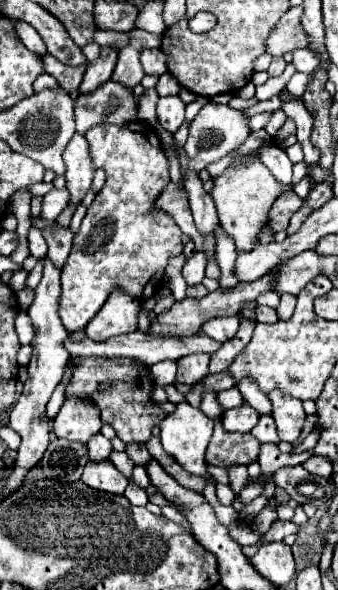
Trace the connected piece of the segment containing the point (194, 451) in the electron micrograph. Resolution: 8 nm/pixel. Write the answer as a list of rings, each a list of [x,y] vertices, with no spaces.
[[[183,402],[183,404],[177,404],[177,410],[161,422],[161,436],[159,438],[161,438],[161,444],[163,444],[165,452],[171,458],[175,458],[187,472],[191,472],[195,476],[203,476],[207,480],[207,486],[205,486],[203,494],[207,496],[207,500],[215,508],[215,504],[219,504],[217,496],[215,496],[215,486],[211,484],[211,480],[215,480],[215,478],[209,474],[209,470],[205,466],[205,450],[207,450],[207,444],[209,444],[211,436],[213,436],[213,420],[207,418],[199,408],[193,408],[191,404]]]

